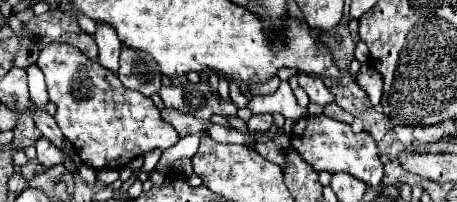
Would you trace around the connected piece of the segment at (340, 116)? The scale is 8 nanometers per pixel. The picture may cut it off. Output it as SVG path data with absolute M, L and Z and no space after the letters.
M328 104L328 106L324 106L324 114L328 116L328 118L334 118L334 120L340 120L340 122L346 122L346 124L352 124L352 120L354 120L354 116L352 114L348 114L346 110L342 110L338 104Z

